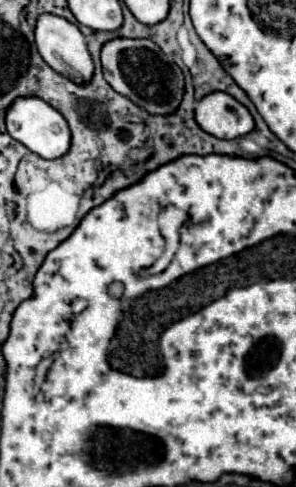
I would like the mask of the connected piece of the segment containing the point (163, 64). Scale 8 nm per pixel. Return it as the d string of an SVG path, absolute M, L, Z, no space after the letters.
M128 37L110 39L100 49L100 61L104 79L110 83L110 87L132 99L148 113L168 115L174 113L176 107L180 105L184 93L184 75L176 63L166 59L166 55L154 41Z

